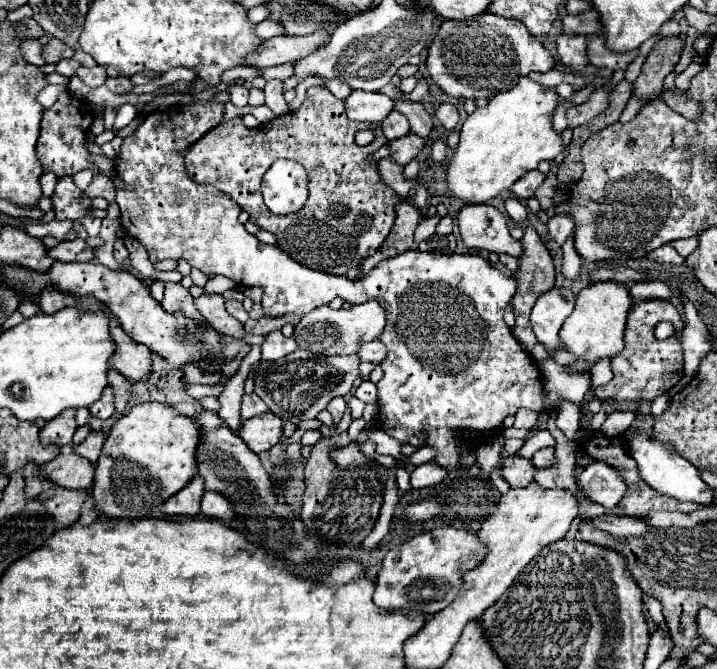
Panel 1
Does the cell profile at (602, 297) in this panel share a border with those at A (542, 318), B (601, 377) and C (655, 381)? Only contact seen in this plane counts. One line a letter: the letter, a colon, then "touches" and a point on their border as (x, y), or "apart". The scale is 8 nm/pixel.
A: touches (564, 321)
B: touches (597, 362)
C: touches (623, 332)

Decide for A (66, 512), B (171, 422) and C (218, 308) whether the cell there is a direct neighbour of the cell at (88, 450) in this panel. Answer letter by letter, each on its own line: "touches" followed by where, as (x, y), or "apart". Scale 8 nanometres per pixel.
A: apart
B: touches (100, 450)
C: apart

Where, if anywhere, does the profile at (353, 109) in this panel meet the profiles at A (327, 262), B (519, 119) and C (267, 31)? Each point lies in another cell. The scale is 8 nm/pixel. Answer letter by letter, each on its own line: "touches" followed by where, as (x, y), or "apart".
A: touches (357, 120)
B: apart
C: apart

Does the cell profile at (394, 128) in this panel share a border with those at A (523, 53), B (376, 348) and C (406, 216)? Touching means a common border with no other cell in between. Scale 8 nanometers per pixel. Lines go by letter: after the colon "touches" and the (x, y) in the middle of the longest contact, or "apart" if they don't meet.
A: apart
B: apart
C: apart

